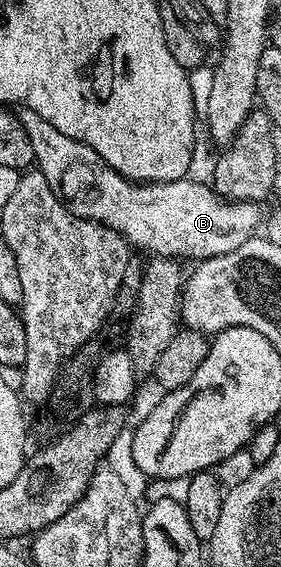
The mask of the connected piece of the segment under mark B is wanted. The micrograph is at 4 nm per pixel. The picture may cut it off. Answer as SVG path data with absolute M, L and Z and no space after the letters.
M19 107L17 114L21 125L25 125L29 145L33 145L37 170L49 181L55 196L77 217L111 227L132 248L148 251L148 256L180 261L221 257L245 245L264 222L265 211L259 203L232 203L230 199L222 199L214 186L206 187L194 177L166 181L126 179L92 147L65 137L65 133L53 129L33 109Z

